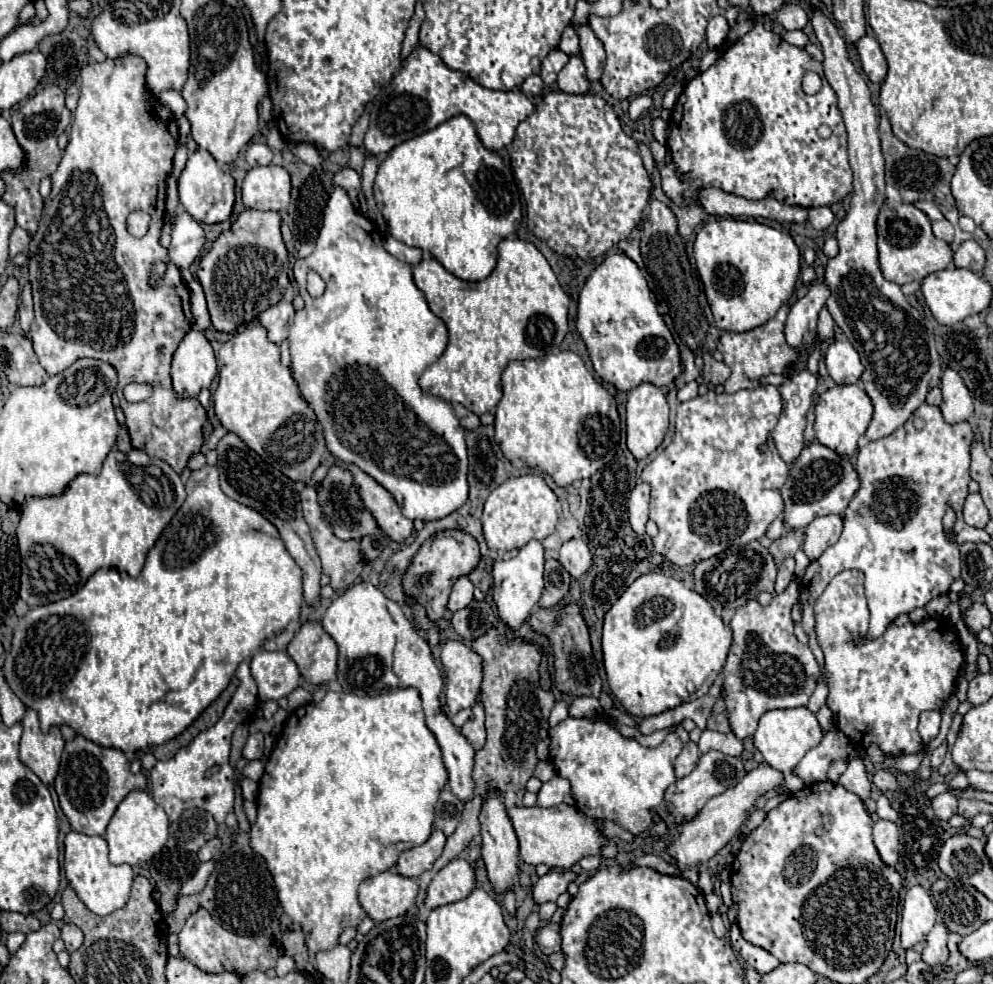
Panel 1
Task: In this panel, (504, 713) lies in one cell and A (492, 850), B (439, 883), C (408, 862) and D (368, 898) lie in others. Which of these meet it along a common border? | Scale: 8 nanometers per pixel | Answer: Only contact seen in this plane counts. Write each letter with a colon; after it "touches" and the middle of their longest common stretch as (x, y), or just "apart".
A: touches (481, 805)
B: touches (435, 874)
C: touches (436, 859)
D: touches (417, 892)

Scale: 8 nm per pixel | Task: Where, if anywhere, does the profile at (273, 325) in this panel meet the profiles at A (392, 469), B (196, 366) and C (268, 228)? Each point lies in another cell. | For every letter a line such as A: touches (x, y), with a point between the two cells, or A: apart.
A: touches (289, 324)
B: apart
C: touches (268, 307)

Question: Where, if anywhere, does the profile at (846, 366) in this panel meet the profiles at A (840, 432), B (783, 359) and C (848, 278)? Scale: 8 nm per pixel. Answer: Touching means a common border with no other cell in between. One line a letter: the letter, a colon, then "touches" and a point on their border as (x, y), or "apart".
A: touches (847, 382)
B: apart
C: touches (858, 354)

